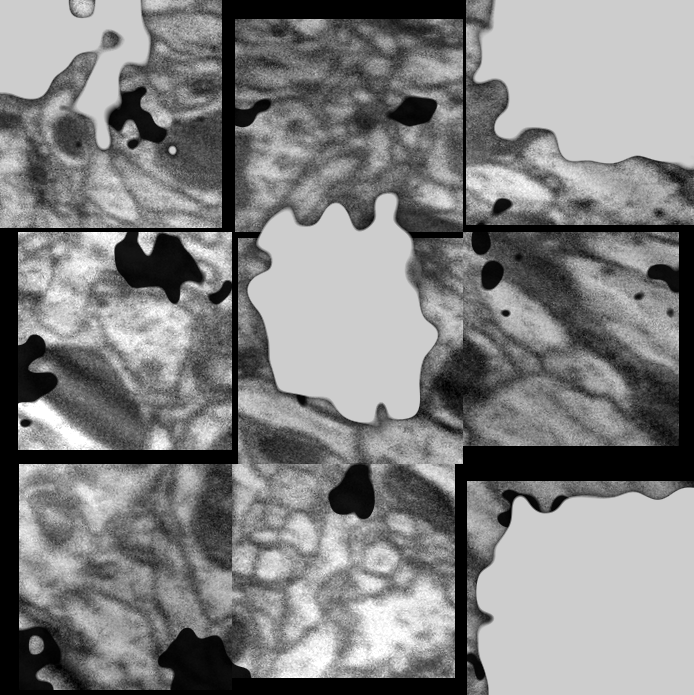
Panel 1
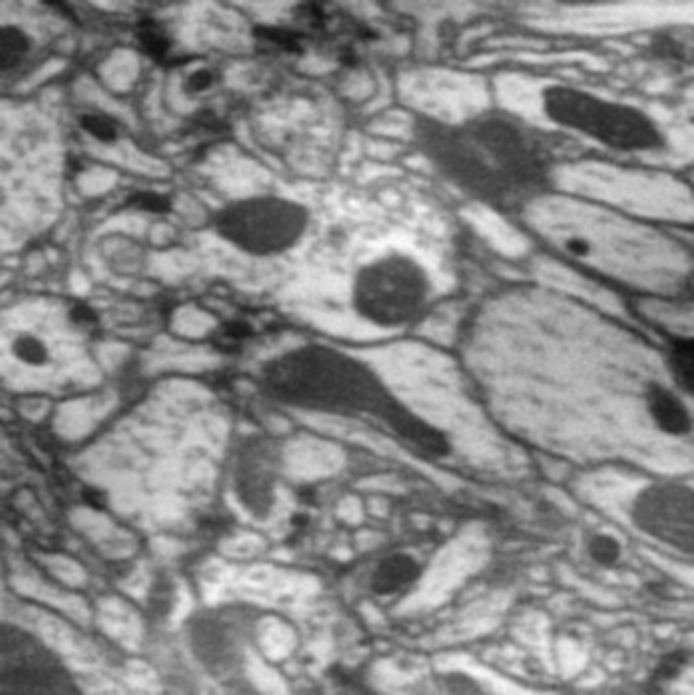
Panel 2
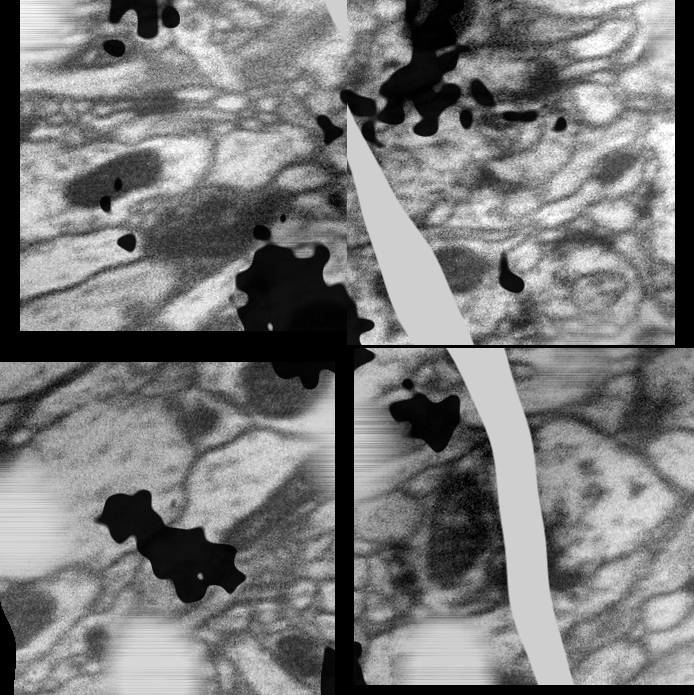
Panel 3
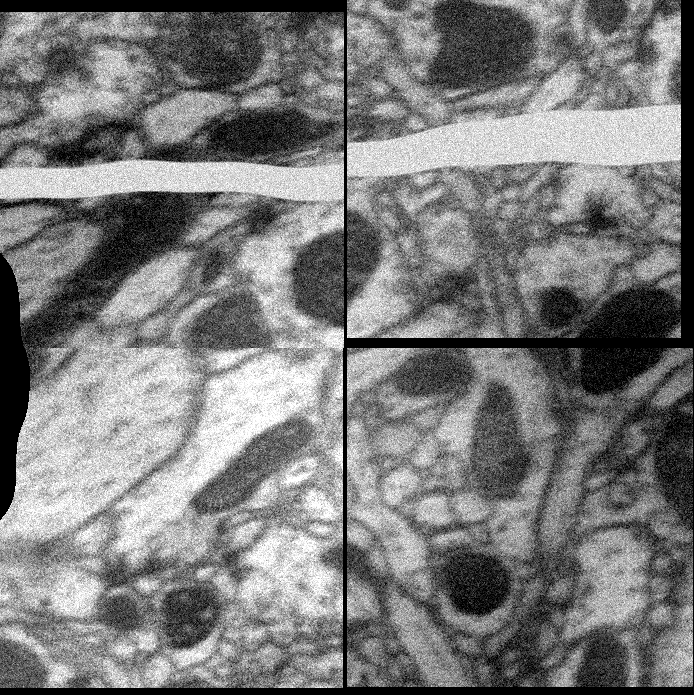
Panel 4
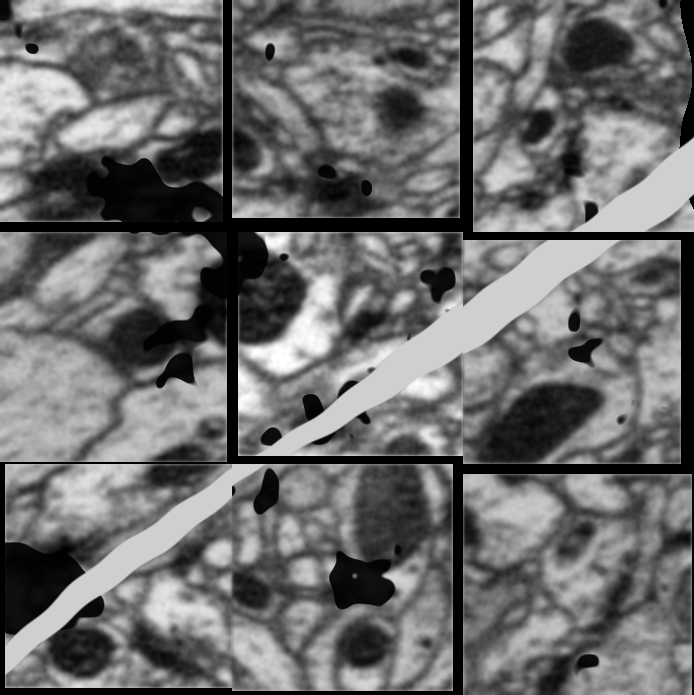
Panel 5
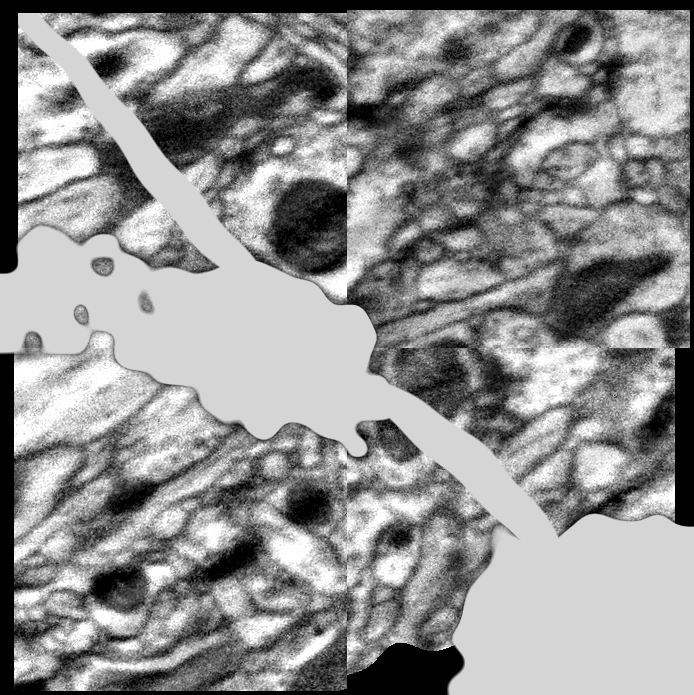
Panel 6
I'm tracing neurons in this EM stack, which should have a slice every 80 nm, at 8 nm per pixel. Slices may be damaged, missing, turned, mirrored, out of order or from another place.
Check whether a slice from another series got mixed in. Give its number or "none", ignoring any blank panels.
none

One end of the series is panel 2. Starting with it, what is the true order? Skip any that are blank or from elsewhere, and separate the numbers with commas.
2, 3, 6, 5, 1, 4

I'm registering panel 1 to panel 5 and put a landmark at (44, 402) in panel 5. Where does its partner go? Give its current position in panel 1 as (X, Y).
(528, 436)

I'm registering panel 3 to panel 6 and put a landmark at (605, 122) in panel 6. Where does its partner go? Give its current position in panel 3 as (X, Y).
(637, 251)

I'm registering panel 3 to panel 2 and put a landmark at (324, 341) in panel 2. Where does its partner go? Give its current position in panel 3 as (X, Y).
(379, 398)

